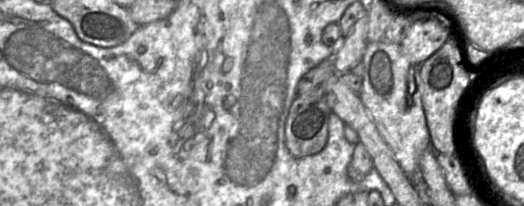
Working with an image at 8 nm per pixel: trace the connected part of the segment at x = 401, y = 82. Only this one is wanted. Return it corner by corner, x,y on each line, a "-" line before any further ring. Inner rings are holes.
386,41
367,43
362,59
364,74
359,93
380,136
391,149
408,178
417,178
422,153
430,148
430,136
421,99
419,65
413,65
401,44

